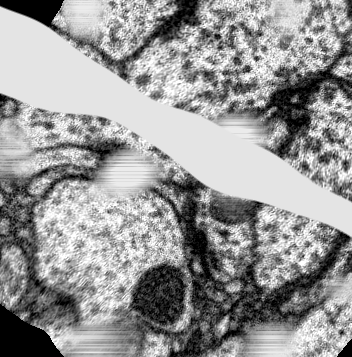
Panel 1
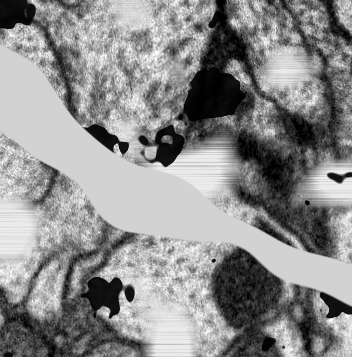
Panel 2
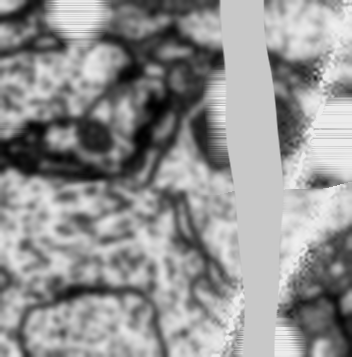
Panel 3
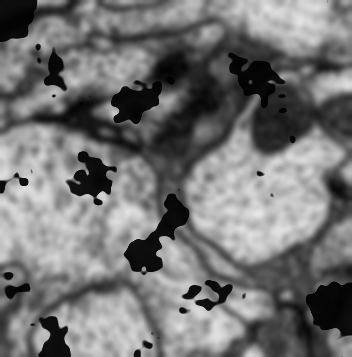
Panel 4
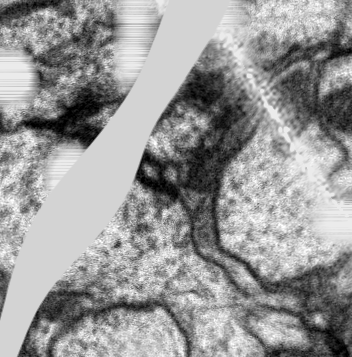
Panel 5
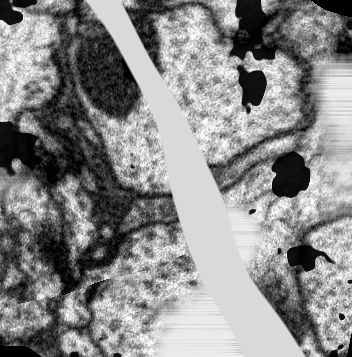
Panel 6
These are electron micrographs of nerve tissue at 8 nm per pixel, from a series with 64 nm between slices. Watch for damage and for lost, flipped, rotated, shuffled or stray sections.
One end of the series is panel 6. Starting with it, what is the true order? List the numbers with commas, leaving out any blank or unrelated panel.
6, 5, 4, 2, 3, 1

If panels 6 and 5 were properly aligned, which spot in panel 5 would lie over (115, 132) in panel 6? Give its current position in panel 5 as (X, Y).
(261, 145)

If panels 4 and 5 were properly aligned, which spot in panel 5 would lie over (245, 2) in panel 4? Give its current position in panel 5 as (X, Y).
(265, 10)

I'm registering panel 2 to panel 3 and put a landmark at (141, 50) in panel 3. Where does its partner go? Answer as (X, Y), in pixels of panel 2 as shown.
(329, 145)

